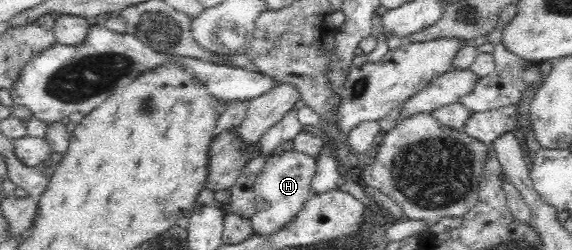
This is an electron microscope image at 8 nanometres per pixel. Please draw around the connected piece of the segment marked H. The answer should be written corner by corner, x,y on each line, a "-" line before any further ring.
294,148
269,157
254,184
256,214
251,218
254,234
272,234
295,217
309,197
310,185
316,170
315,158

